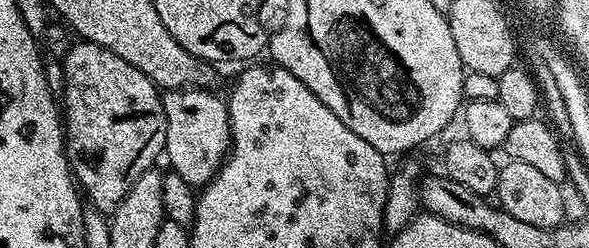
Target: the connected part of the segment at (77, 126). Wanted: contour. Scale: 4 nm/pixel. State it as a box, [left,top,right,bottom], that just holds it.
[61,42,165,214]

